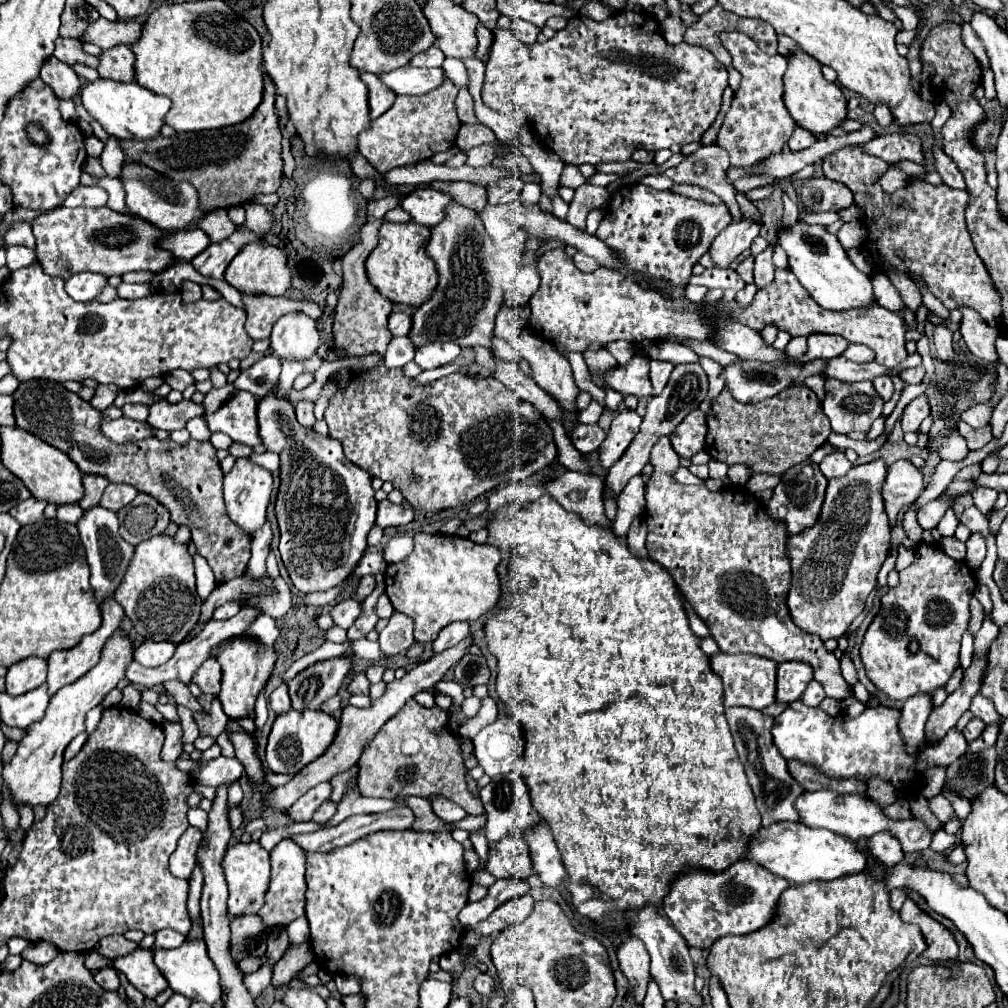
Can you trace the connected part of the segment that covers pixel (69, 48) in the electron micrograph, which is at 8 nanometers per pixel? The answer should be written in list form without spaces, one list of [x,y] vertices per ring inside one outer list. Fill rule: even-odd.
[[[57,38],[53,56],[57,60],[69,64],[69,66],[73,66],[73,64],[85,64],[89,68],[97,68],[99,66],[99,58],[85,54],[83,52],[83,44],[79,40],[73,40],[73,38]]]

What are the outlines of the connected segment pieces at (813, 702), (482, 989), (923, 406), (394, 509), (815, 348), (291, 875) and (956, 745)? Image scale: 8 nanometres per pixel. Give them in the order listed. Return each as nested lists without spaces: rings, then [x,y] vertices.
[[[811,680],[811,684],[807,686],[805,694],[803,694],[803,704],[811,706],[811,708],[817,708],[821,704],[821,700],[825,698],[825,692],[823,692],[823,686],[819,686],[815,680]]]
[[[477,974],[473,988],[475,988],[479,994],[483,994],[483,996],[491,996],[493,990],[495,990],[495,980],[493,980],[491,976],[487,976],[487,974]]]
[[[917,396],[903,412],[903,432],[917,432],[919,424],[929,416],[929,404],[925,396]]]
[[[389,500],[379,502],[379,510],[377,510],[377,526],[381,528],[389,528],[389,526],[405,526],[409,522],[413,522],[415,518],[415,510],[411,506],[397,506]]]
[[[811,334],[807,338],[807,344],[809,344],[809,348],[803,356],[799,356],[799,364],[807,364],[817,358],[823,358],[823,360],[835,358],[835,356],[843,354],[845,348],[849,346],[849,342],[839,336],[823,336],[823,334]]]
[[[281,840],[271,852],[271,886],[265,896],[265,906],[259,916],[263,918],[267,932],[275,926],[285,926],[305,914],[305,852],[291,840]]]
[[[951,728],[949,734],[937,746],[927,746],[919,752],[917,766],[921,766],[921,772],[925,772],[931,766],[947,766],[965,752],[967,752],[967,742],[963,734],[957,728]]]

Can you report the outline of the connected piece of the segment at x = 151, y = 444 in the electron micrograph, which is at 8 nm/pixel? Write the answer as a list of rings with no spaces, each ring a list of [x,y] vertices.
[[[29,380],[23,382],[15,394],[15,418],[17,418],[17,426],[31,432],[33,436],[45,440],[47,444],[53,444],[55,448],[59,448],[61,452],[65,452],[83,474],[91,472],[95,476],[107,476],[107,480],[111,482],[123,482],[123,484],[131,484],[133,488],[137,488],[137,492],[149,494],[155,500],[159,500],[171,514],[171,522],[177,526],[187,526],[191,530],[191,542],[197,546],[197,552],[209,562],[209,566],[215,572],[217,582],[225,582],[225,580],[233,580],[237,576],[241,576],[247,568],[247,560],[251,558],[251,536],[247,536],[247,532],[243,532],[225,512],[225,502],[223,502],[223,472],[219,466],[219,458],[217,458],[217,450],[213,448],[213,444],[209,440],[199,442],[199,440],[189,440],[187,444],[177,444],[171,438],[167,440],[157,440],[157,438],[147,438],[147,440],[137,440],[135,444],[115,444],[109,438],[105,438],[99,432],[99,422],[101,422],[101,414],[91,408],[89,402],[81,400],[77,394],[65,390],[61,384],[57,382],[49,382],[49,380]]]

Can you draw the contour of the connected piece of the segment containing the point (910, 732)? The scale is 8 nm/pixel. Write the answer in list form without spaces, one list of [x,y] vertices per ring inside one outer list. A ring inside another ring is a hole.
[[[917,694],[909,698],[901,708],[899,732],[903,732],[903,744],[907,744],[907,752],[919,752],[925,746],[925,718],[931,712],[931,696]]]

